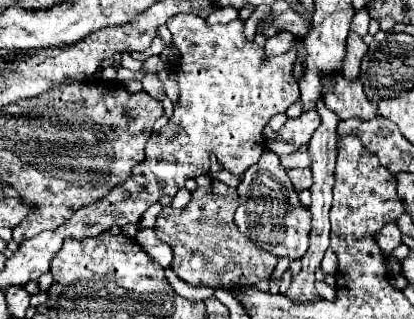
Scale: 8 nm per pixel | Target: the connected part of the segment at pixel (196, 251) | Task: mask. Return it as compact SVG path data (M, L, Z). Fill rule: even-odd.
M214 179L207 186L197 187L191 195L191 201L185 209L163 207L155 221L155 233L161 241L165 241L173 249L173 263L171 269L183 281L195 287L243 287L255 285L259 281L269 281L275 265L277 255L263 251L261 247L253 245L251 239L243 239L241 231L233 223L233 213L237 209L237 191L225 183ZM183 241L193 241L195 245L183 245Z

